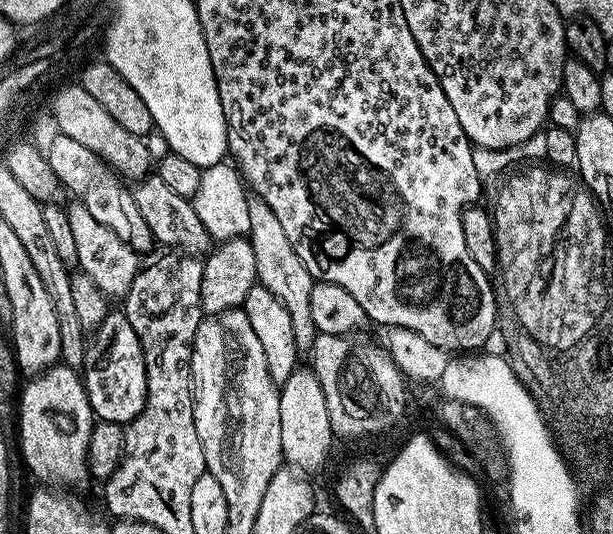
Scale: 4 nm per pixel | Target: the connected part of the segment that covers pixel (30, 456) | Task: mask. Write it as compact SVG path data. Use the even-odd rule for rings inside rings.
M58 363L26 381L29 382L26 385L24 382L19 393L19 446L21 445L21 457L25 460L26 467L41 480L38 482L49 487L69 487L65 485L88 482L88 444L91 443L95 418L82 376L69 365Z

